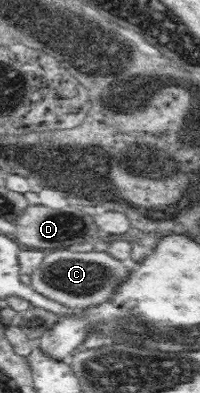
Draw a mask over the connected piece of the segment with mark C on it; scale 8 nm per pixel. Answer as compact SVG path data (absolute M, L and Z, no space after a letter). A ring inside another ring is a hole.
M69 249L47 251L42 265L31 273L33 291L68 308L86 309L98 305L112 297L119 282L126 278L134 263L131 259L122 260L110 254L91 250L72 252Z

